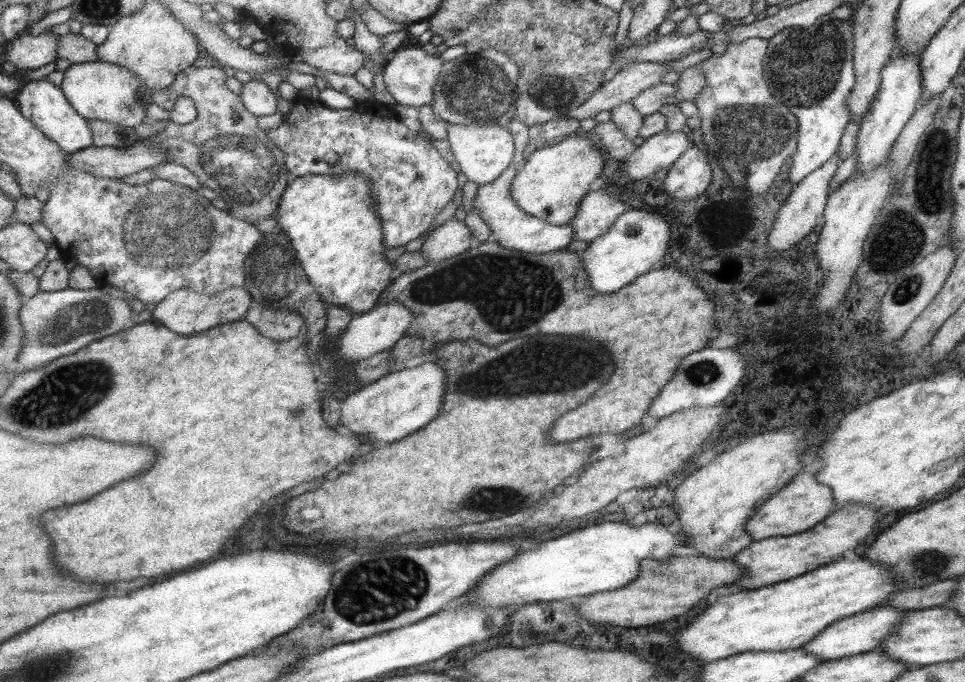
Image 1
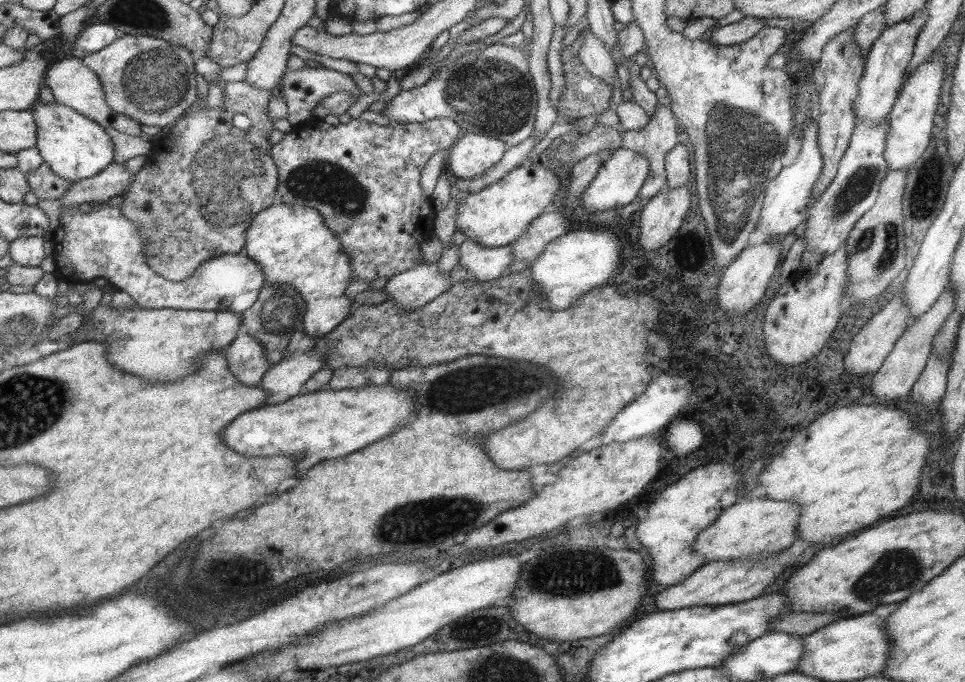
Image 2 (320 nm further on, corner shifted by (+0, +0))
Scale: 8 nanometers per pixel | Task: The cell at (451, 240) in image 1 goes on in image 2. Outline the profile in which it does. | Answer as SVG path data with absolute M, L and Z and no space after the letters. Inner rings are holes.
M425 262L388 277L382 291L401 310L415 310L433 301L450 284L449 273L441 274L436 262Z

